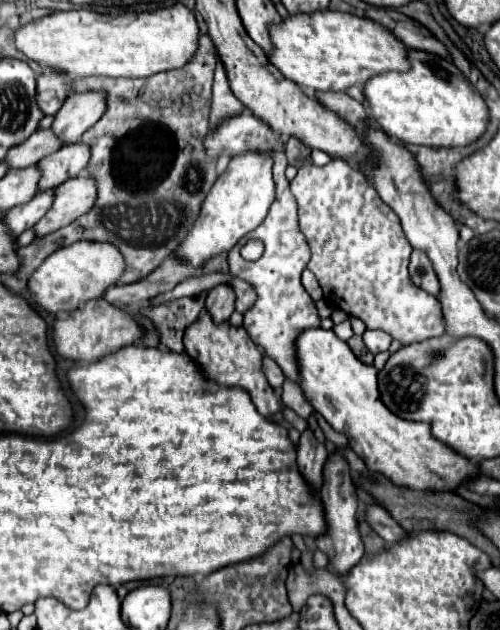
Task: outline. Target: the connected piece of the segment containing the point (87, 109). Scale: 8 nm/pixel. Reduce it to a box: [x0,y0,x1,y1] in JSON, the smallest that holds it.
[51,93,105,145]

